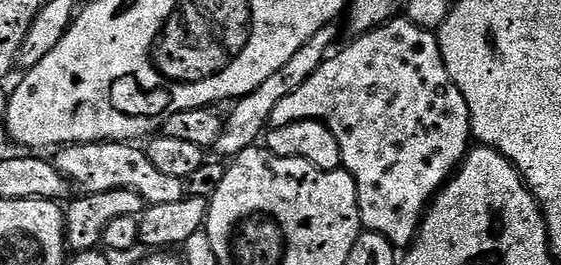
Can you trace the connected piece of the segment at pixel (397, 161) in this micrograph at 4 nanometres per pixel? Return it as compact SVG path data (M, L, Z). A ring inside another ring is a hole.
M407 17L390 19L381 27L376 27L373 31L366 31L358 34L357 39L350 47L342 49L338 55L330 54L325 59L321 67L305 83L299 85L294 92L287 97L283 97L271 111L268 122L269 127L282 127L295 121L307 121L308 119L320 119L335 133L335 141L339 141L339 153L341 154L341 167L351 173L355 181L357 190L357 200L359 201L359 217L361 226L365 231L374 231L398 249L405 249L417 238L417 230L421 228L421 219L425 216L425 209L433 201L433 196L449 182L449 176L460 167L466 155L471 150L471 132L469 130L469 110L465 93L457 88L457 83L451 81L449 76L449 64L441 56L441 47L437 43L437 36L432 31L424 31L419 25L415 25Z

